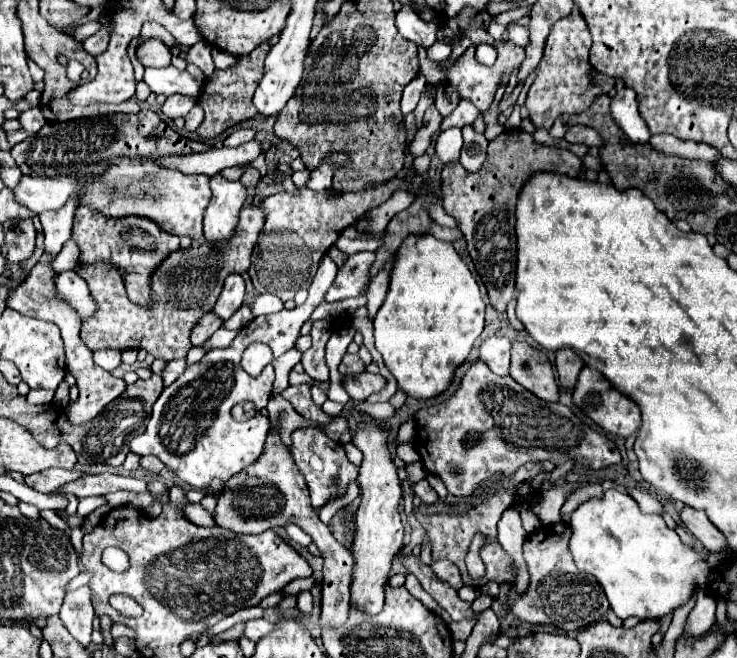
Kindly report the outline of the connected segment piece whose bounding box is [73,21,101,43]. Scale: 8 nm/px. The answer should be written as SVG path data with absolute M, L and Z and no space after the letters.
M90 21L75 30L74 39L78 42L84 42L89 36L95 34L101 27L99 21Z

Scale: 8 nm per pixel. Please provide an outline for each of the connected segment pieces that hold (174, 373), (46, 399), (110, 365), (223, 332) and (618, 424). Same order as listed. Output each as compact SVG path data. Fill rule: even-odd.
M173 360L173 362L169 362L167 368L165 368L165 372L161 374L165 386L171 386L185 372L185 366L187 366L185 360Z
M31 390L27 394L27 400L29 400L29 404L49 404L53 400L53 394L55 392L51 392L51 390Z
M101 350L101 352L97 352L97 364L103 370L113 372L115 368L121 366L121 352L117 352L117 350Z
M219 328L219 330L209 338L209 340L205 340L205 344L203 344L201 348L205 348L205 350L213 350L213 348L227 348L227 346L233 342L235 334L237 334L237 330Z
M583 368L581 374L579 374L579 380L577 380L577 386L573 390L573 402L575 406L579 406L597 426L601 426L607 434L615 434L619 438L629 438L633 434L639 432L641 428L641 412L639 412L639 406L629 400L627 396L621 396L611 384L609 380L597 372L597 370L591 370L591 368Z

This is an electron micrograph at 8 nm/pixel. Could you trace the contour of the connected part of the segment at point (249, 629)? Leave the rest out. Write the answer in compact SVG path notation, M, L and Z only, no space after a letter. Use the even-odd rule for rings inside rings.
M259 618L259 620L249 620L247 626L245 626L245 636L253 642L261 640L261 636L273 632L273 622L265 620L265 618Z

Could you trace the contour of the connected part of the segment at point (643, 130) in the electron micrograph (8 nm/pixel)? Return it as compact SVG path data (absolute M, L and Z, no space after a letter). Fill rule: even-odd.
M621 88L611 98L611 112L613 112L613 120L617 120L617 126L623 130L623 134L629 140L633 140L635 144L649 142L651 134L645 120L639 114L637 94L631 92L631 88Z

